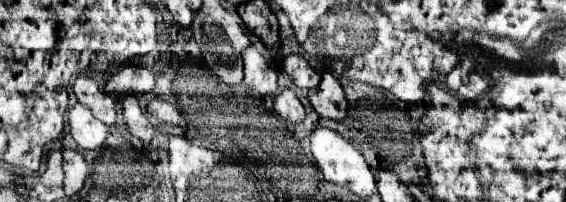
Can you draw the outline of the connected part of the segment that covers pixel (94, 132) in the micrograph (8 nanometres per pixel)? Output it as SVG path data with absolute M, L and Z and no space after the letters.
M75 104L69 112L69 130L81 148L97 148L109 134L109 126L97 120L85 104Z

